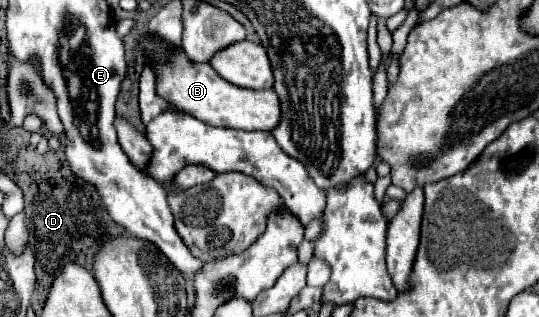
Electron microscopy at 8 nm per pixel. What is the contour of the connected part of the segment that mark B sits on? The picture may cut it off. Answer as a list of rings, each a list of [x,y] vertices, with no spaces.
[[[143,34],[141,38],[145,48],[145,58],[153,64],[157,72],[157,92],[165,96],[177,108],[191,112],[205,124],[223,126],[223,128],[239,128],[239,130],[265,130],[271,132],[277,128],[281,120],[281,102],[277,100],[277,92],[273,90],[245,90],[223,80],[209,64],[193,64],[183,50],[173,52],[153,40],[151,34]]]

